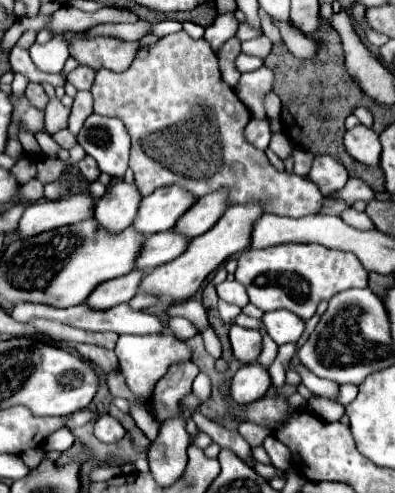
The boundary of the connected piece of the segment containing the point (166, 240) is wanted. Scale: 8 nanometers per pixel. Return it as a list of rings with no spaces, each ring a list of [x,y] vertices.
[[[175,229],[147,237],[137,259],[137,269],[155,269],[157,265],[169,263],[187,249],[187,243],[191,243],[191,237],[179,235]]]

